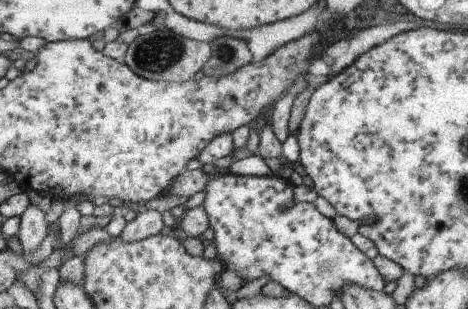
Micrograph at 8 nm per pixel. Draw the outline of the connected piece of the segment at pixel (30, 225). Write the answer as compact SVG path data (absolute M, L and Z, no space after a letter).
M29 205L20 217L17 238L23 250L23 256L30 259L41 247L41 243L47 235L48 223L44 218L44 213L37 210L35 206Z

